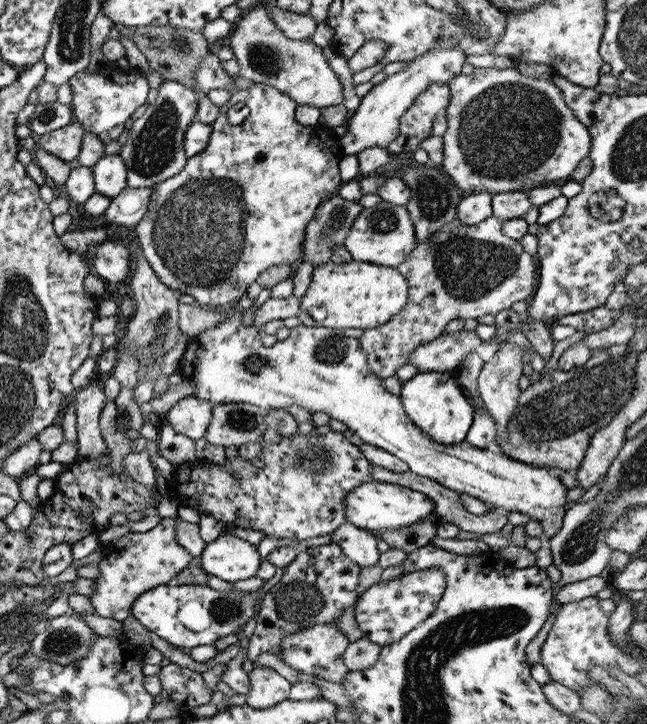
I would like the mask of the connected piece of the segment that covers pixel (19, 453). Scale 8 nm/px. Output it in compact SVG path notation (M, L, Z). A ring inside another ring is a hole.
M33 438L26 444L20 445L1 466L1 472L16 483L31 475L38 466L38 459L42 452L39 442Z

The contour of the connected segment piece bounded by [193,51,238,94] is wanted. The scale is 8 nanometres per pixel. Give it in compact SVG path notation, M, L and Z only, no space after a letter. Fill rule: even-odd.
M210 51L201 59L199 67L193 71L193 78L195 86L199 87L204 94L219 88L231 94L238 89L233 79L221 69L217 56Z

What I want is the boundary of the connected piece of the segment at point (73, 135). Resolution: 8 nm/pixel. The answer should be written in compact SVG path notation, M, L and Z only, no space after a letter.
M74 122L40 134L35 141L38 148L68 163L78 155L83 135L82 126Z

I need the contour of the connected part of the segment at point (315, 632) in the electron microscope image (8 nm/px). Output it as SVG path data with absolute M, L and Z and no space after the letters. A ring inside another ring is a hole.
M314 624L305 626L301 630L285 634L277 645L280 651L278 656L293 670L314 676L316 679L323 679L327 682L341 683L343 676L348 673L348 668L343 664L342 654L348 645L345 635L339 631L335 624Z

